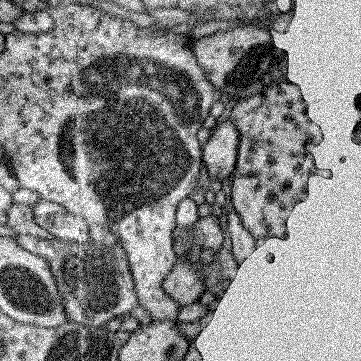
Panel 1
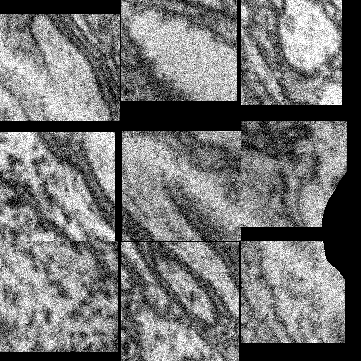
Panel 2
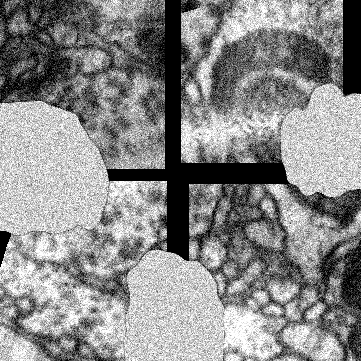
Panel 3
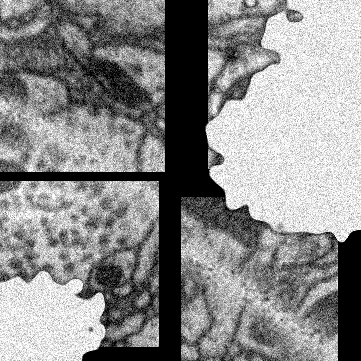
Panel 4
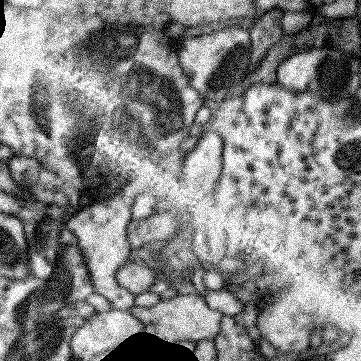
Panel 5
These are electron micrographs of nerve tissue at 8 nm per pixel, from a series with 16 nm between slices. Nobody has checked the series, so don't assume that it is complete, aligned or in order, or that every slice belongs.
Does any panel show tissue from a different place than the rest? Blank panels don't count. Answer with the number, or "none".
2

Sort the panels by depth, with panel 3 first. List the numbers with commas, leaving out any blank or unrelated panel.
3, 5, 1, 4

